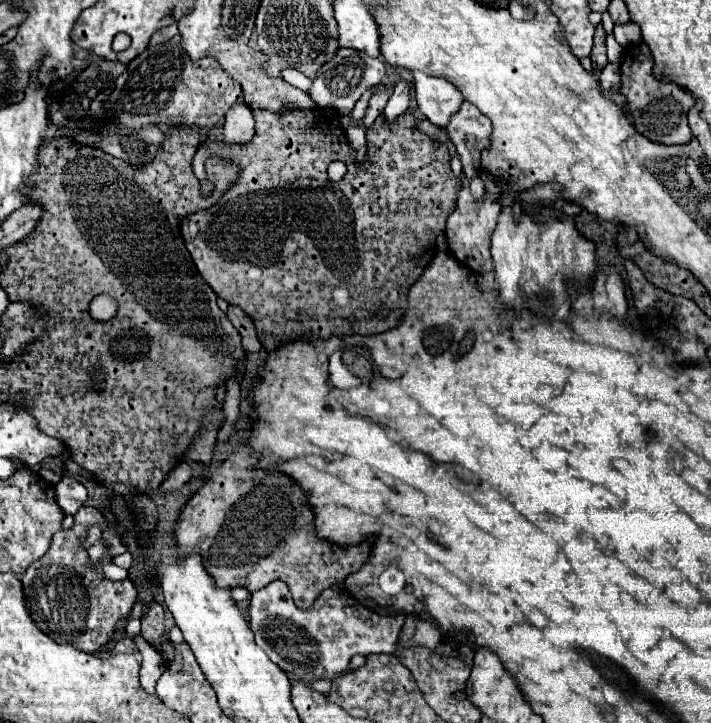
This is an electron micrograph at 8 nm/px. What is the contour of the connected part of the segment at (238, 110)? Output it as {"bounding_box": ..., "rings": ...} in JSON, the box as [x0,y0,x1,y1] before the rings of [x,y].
{"bounding_box":[224,104,256,142],"rings":[[[234,104],[226,112],[224,122],[224,140],[226,142],[248,142],[256,134],[254,116],[248,104]]]}

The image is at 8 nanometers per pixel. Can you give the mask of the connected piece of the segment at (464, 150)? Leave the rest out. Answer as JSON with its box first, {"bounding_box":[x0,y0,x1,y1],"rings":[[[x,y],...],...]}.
{"bounding_box":[446,102,490,198],"rings":[[[464,102],[446,126],[456,152],[462,158],[462,172],[470,180],[470,192],[474,198],[484,194],[484,182],[480,180],[480,156],[482,150],[490,148],[490,120],[470,102]]]}

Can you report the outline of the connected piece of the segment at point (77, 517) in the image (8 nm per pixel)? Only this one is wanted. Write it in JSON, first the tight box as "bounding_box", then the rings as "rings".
{"bounding_box":[20,506,136,652],"rings":[[[82,506],[74,514],[72,530],[58,530],[48,552],[34,564],[30,564],[26,574],[22,574],[20,578],[26,608],[34,624],[54,642],[70,644],[82,652],[98,652],[112,638],[116,622],[128,618],[136,602],[136,588],[130,580],[110,582],[100,572],[94,572],[90,568],[90,558],[82,548],[82,540],[92,524],[98,524],[104,532],[104,540],[108,540],[110,544],[108,556],[126,552],[120,536],[110,524],[104,522],[104,516],[96,508]]]}

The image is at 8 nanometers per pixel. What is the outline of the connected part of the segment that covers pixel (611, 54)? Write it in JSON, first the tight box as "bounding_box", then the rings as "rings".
{"bounding_box":[606,34,622,64],"rings":[[[612,34],[606,36],[606,48],[608,48],[608,60],[618,64],[620,56],[622,56],[622,46],[616,42],[616,38]]]}

